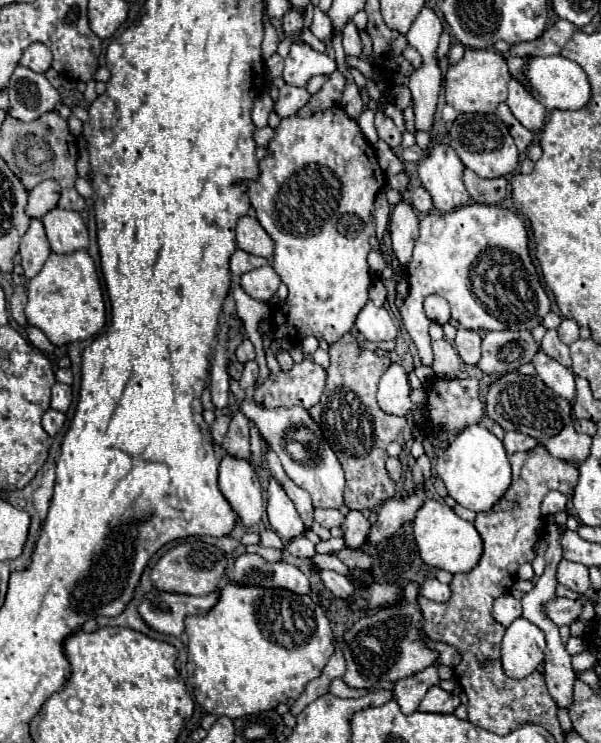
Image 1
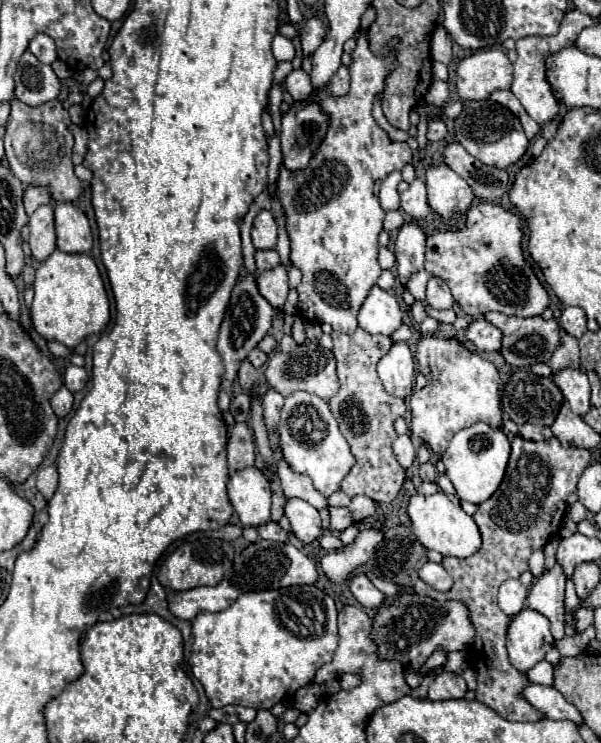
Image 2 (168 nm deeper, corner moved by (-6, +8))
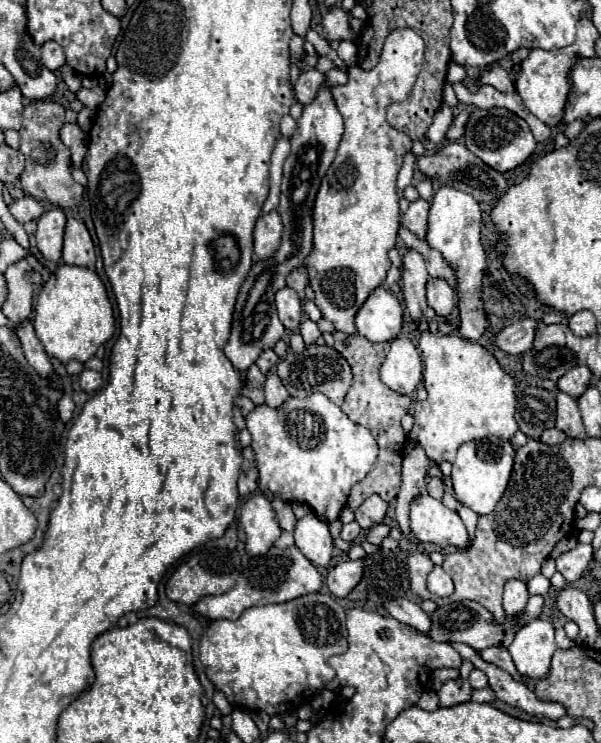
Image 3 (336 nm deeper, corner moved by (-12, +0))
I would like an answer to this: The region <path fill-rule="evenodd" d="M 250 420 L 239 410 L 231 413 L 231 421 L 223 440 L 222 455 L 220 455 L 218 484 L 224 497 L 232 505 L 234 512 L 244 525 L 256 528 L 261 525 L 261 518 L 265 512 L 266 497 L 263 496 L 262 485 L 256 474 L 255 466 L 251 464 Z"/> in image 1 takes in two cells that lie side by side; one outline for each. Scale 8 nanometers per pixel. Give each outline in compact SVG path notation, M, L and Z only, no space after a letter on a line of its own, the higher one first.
M237 409L232 411L228 431L223 440L222 453L249 459L251 457L250 435L251 427L248 417Z
M229 453L220 455L218 484L224 497L244 525L256 528L261 525L266 497L249 459L241 459Z

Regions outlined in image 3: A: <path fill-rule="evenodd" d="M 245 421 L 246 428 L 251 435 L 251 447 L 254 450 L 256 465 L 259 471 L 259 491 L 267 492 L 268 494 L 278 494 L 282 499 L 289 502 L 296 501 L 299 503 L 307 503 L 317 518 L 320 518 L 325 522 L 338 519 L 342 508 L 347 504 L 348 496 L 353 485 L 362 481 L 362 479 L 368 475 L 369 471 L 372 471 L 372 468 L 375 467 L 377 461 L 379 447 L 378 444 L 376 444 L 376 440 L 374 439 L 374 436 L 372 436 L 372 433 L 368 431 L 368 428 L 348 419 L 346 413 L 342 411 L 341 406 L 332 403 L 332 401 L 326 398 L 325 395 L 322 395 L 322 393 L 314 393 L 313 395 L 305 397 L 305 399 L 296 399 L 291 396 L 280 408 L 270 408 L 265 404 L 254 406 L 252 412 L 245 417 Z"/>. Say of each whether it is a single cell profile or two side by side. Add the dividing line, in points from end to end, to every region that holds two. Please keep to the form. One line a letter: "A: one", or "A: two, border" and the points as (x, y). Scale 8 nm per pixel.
A: one

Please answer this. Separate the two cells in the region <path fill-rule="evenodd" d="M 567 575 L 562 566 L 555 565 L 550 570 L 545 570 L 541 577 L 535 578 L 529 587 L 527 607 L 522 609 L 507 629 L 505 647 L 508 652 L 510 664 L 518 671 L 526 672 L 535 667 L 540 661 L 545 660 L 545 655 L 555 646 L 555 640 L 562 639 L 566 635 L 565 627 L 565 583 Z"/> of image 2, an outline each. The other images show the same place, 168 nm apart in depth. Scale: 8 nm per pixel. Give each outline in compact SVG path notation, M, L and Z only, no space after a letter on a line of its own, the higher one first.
M557 564L554 568L545 570L541 577L535 578L527 596L527 607L542 613L550 621L550 631L555 640L566 635L564 630L566 578L562 566Z
M525 607L510 622L507 629L505 647L510 664L518 671L526 672L528 669L535 667L540 661L545 660L545 655L552 646L555 646L555 639L550 631L550 621L542 613Z

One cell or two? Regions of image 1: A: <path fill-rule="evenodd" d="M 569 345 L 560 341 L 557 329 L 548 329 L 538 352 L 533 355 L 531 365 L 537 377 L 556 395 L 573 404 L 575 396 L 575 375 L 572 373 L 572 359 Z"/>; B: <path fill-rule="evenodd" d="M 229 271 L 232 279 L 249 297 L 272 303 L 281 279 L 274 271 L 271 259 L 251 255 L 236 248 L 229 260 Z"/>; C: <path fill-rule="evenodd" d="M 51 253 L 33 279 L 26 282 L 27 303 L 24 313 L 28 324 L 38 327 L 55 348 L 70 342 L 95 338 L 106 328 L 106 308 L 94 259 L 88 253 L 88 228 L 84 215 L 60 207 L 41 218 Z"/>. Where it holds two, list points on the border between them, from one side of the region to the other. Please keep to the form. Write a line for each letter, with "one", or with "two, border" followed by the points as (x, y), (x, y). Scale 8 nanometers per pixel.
A: two, border (538, 351), (545, 352), (569, 368)
B: two, border (270, 263), (252, 268), (242, 273), (236, 279)
C: two, border (86, 250), (78, 248), (67, 253), (51, 252)

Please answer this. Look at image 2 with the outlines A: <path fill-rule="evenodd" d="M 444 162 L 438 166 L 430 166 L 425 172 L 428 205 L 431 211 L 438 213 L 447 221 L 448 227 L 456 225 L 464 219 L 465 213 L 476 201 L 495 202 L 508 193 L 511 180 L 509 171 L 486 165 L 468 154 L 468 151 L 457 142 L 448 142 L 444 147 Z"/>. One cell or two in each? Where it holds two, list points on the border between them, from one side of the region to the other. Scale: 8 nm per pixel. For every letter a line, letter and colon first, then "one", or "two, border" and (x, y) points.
A: two, border (443, 163), (465, 181), (477, 199)

